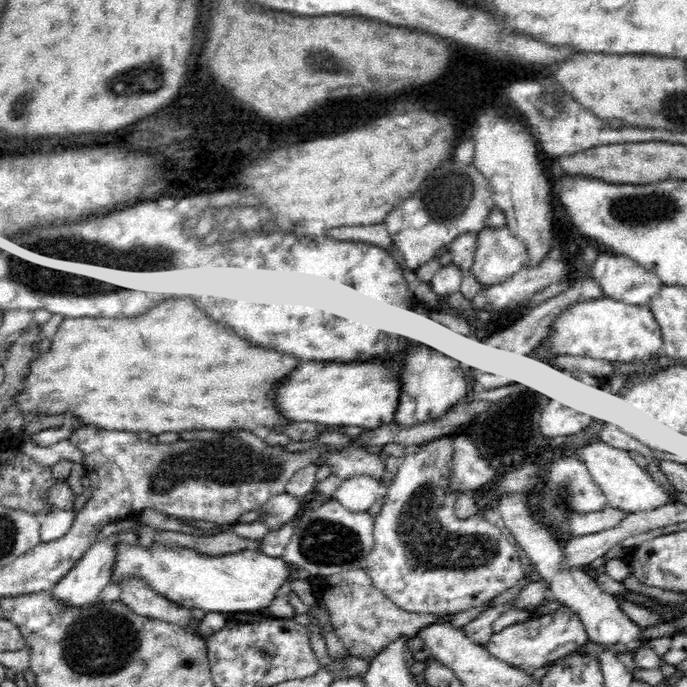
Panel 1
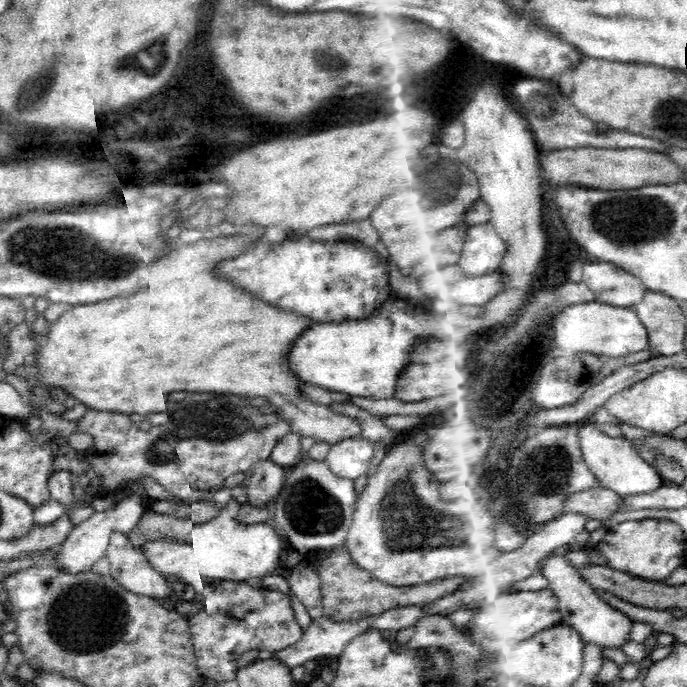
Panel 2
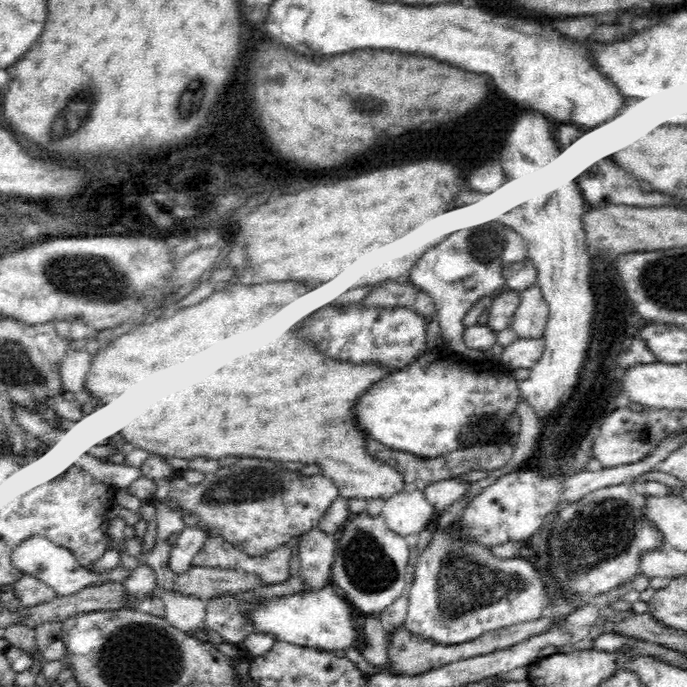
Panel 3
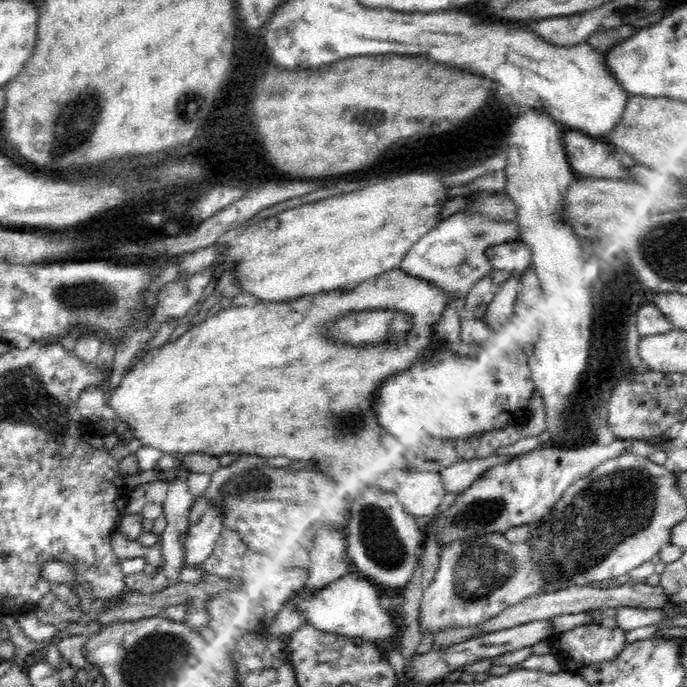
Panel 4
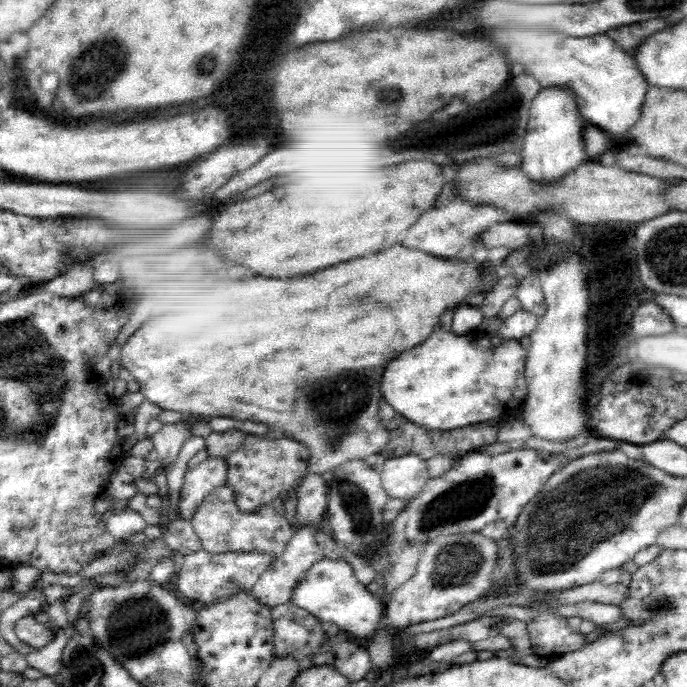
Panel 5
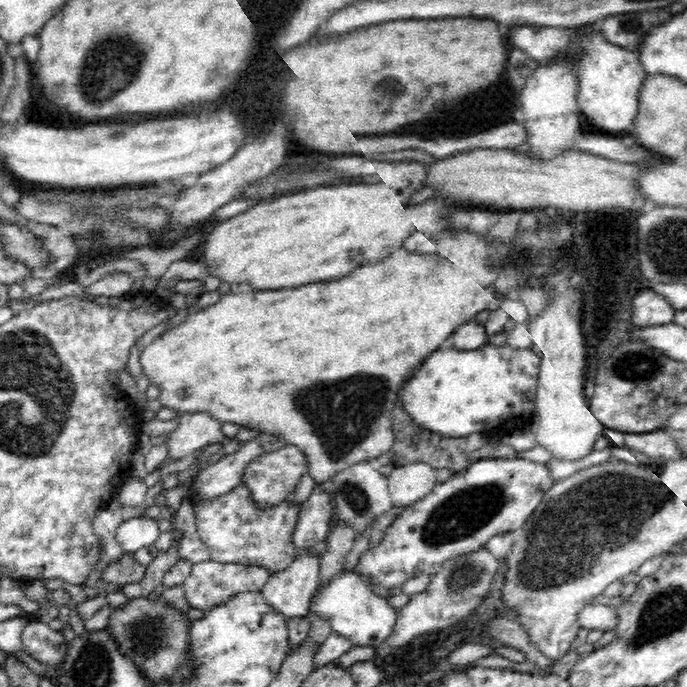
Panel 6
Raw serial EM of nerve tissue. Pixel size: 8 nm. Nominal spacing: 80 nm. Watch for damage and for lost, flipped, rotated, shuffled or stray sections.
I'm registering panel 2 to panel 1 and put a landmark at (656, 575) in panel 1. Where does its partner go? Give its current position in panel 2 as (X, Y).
(635, 559)

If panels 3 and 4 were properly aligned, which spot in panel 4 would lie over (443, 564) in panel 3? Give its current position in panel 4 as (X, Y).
(458, 545)

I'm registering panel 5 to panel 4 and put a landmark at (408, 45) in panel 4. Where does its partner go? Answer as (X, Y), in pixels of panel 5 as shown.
(427, 23)

